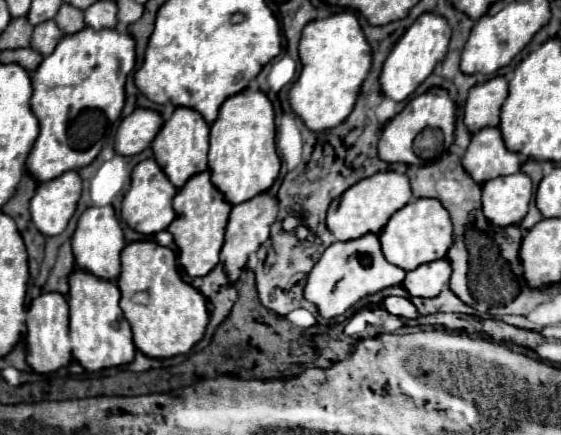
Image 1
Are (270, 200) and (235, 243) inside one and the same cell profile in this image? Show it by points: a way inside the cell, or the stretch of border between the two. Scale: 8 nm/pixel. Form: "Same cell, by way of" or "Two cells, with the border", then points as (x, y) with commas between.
Same cell, by way of (261, 221), (250, 235)

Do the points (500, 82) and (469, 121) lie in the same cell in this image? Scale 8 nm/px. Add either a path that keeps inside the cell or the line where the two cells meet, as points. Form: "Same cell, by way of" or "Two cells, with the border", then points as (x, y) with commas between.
Same cell, by way of (497, 98)

